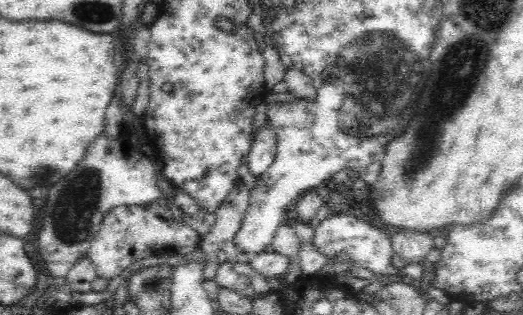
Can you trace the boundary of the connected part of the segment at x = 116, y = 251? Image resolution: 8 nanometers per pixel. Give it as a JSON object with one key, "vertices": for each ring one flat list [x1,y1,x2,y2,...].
{"vertices":[[152,202,142,206,117,205,111,207,94,235,87,256,94,263,99,277,110,280,132,262,155,255,188,255,199,248,201,235,173,216,169,205]]}

